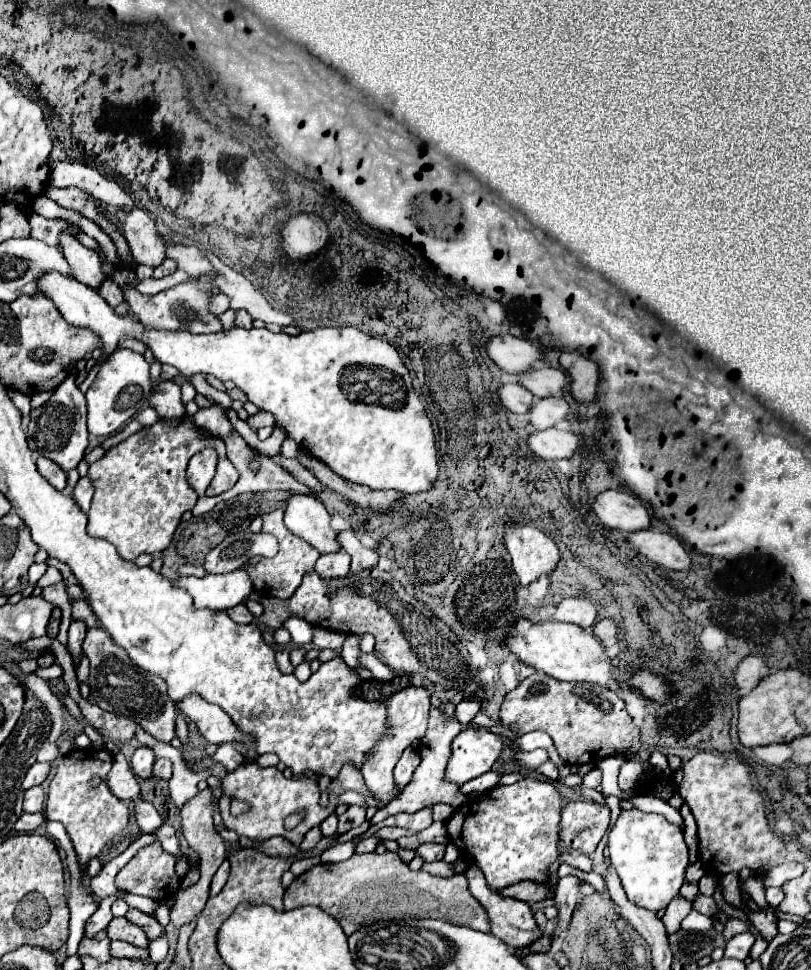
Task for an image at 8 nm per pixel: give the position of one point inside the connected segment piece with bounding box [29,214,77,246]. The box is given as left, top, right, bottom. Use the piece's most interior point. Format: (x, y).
(41, 228)

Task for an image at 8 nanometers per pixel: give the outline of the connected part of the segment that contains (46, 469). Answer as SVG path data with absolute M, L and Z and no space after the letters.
M39 456L39 458L37 458L37 470L39 470L39 474L41 474L53 488L57 488L57 490L63 490L63 488L65 488L65 484L67 484L65 472L63 472L57 464L53 464L51 460L45 460L43 456Z

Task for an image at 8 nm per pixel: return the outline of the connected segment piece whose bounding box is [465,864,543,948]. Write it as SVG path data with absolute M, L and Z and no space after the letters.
M475 864L469 866L465 870L465 876L469 880L469 890L471 894L487 908L489 912L489 920L491 920L491 934L495 934L497 938L501 938L507 946L511 948L525 948L525 946L531 946L535 940L539 940L543 936L541 928L537 926L535 918L533 918L533 912L531 912L531 906L523 900L515 900L515 898L507 898L507 896L501 896L501 894L495 894L487 888L485 884L485 876L481 872L481 868L477 868Z

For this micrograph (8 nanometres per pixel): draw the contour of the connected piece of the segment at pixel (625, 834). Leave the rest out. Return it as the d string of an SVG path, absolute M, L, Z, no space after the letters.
M637 808L621 810L607 836L607 850L609 860L627 892L627 898L633 904L659 912L673 896L679 894L685 868L689 866L689 854L683 840L683 830L667 822L665 816L647 814Z

